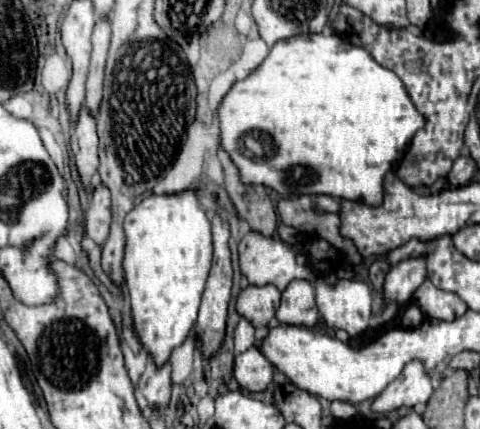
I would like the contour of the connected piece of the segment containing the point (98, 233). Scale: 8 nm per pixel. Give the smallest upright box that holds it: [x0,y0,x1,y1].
[87,185,111,245]

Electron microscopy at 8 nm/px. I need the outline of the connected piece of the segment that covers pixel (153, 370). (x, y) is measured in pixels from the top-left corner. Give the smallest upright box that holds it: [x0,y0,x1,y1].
[137,355,171,407]

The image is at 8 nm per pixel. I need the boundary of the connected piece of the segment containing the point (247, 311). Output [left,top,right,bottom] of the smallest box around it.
[237,285,281,327]

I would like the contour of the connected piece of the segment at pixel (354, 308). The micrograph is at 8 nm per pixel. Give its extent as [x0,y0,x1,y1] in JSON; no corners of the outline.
[315,279,371,337]

